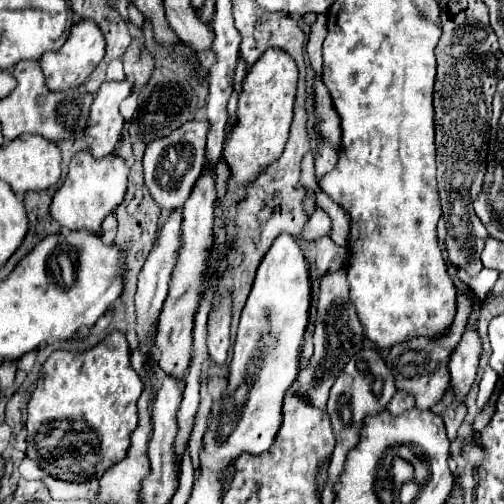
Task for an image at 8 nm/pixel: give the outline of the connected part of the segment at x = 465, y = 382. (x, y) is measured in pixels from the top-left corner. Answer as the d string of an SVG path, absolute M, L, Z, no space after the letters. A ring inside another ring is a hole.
M466 327L448 363L450 375L452 375L452 387L458 401L466 399L470 385L476 379L480 355L482 355L482 339L474 327Z

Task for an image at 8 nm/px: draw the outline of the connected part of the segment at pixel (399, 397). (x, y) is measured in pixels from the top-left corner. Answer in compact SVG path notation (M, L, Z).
M396 391L392 401L388 403L388 411L394 413L394 415L400 415L406 409L412 409L412 407L414 407L414 395L406 393L406 391Z

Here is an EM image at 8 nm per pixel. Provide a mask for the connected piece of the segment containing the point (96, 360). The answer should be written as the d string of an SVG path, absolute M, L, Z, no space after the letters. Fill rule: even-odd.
M120 331L110 333L102 343L84 353L54 351L46 359L42 369L44 369L42 389L40 393L32 393L28 403L26 455L32 461L36 461L46 475L54 479L72 483L86 483L92 479L100 479L106 469L110 469L128 455L130 435L138 427L136 401L142 395L144 385L138 373L130 365L130 347L124 333Z

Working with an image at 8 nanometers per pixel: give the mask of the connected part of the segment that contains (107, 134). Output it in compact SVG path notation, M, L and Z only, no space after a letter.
M128 79L106 81L100 85L92 103L90 127L86 129L86 133L94 139L90 143L94 157L104 157L114 151L124 127L124 117L120 115L120 101L124 101L130 93L132 83Z

